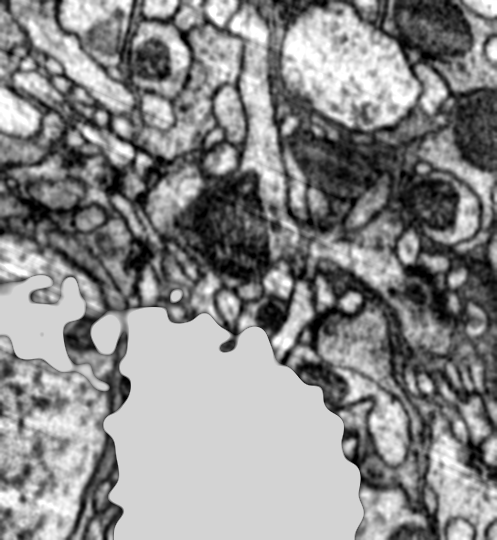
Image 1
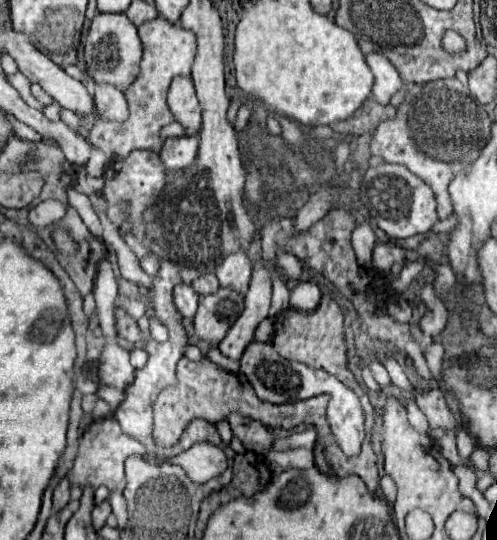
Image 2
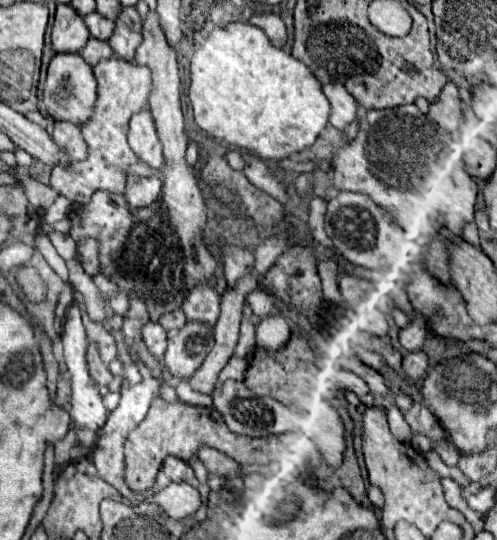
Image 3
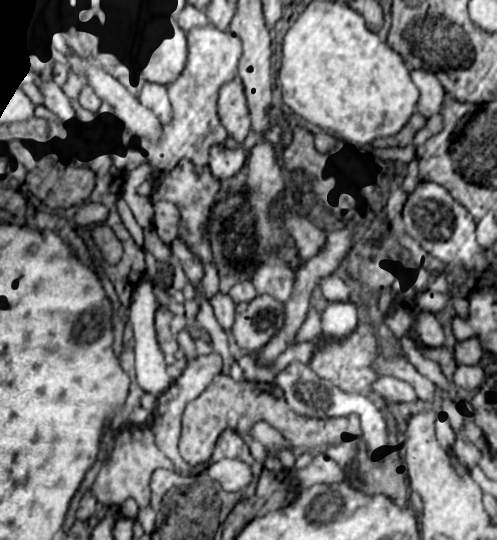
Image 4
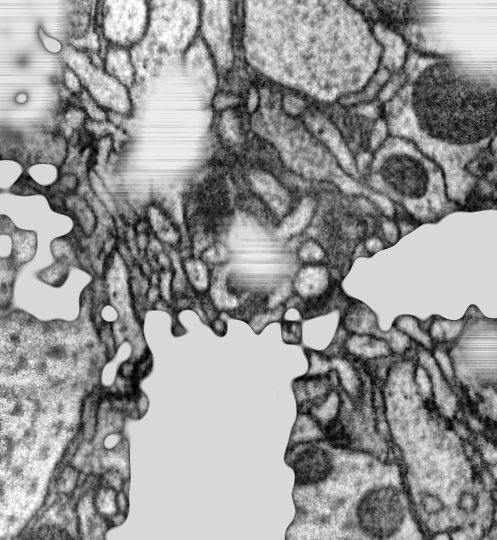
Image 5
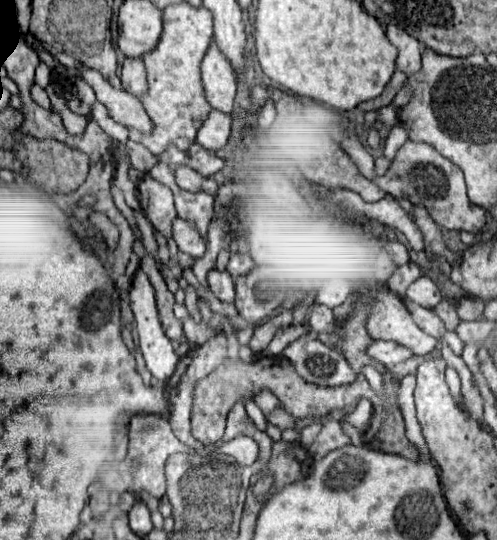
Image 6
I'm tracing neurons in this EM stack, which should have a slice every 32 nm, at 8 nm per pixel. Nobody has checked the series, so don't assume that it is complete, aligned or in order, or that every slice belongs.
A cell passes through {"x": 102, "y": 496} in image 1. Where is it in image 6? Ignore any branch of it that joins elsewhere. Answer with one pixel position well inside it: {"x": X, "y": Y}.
{"x": 100, "y": 504}

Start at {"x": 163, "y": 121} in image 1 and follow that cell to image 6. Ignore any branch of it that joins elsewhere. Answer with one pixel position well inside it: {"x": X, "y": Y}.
{"x": 135, "y": 81}

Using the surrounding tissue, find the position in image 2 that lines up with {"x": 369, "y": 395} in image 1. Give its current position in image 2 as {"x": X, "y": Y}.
{"x": 327, "y": 388}

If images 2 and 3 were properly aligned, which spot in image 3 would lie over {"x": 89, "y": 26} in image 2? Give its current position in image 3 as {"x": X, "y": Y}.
{"x": 46, "y": 69}

